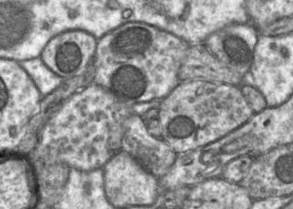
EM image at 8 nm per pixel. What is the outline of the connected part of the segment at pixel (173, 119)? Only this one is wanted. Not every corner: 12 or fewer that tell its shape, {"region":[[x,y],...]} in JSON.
{"region":[[180,81],[160,101],[177,154],[224,137],[255,113],[239,86]]}

